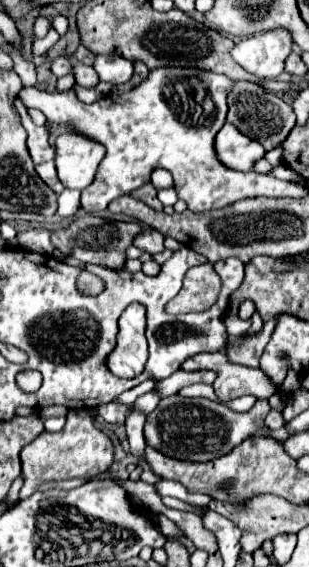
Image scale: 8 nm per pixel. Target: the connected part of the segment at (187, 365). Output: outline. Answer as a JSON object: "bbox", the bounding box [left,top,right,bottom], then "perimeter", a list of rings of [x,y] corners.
{"bbox":[183,352,279,402],"perimeter":[[[201,352],[183,362],[183,370],[215,370],[217,380],[215,380],[215,394],[221,402],[227,402],[237,396],[245,394],[255,394],[255,398],[269,398],[275,392],[279,392],[277,386],[271,386],[273,382],[259,372],[259,368],[247,368],[247,366],[235,366],[227,362],[227,356],[221,352],[209,354]]]}

